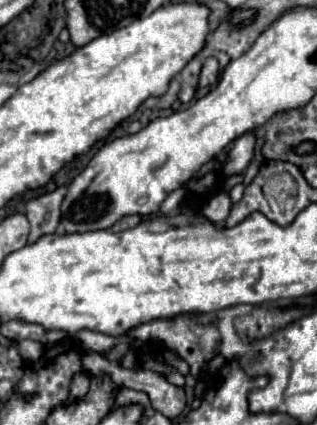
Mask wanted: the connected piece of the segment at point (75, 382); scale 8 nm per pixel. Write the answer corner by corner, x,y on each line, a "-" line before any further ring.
79,372
73,376
71,380
71,390
69,390
69,398
81,398
89,392
89,374

